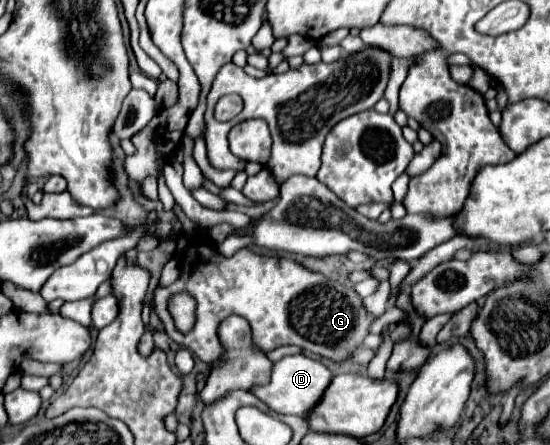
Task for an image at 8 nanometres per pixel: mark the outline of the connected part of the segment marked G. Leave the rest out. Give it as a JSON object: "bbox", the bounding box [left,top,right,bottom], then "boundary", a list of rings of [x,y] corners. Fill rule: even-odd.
{"bbox":[154,243,372,363],"boundary":[[[210,243],[192,245],[190,253],[186,247],[178,279],[168,287],[158,285],[154,289],[154,311],[164,325],[164,333],[184,349],[190,349],[204,363],[212,363],[224,353],[218,339],[218,325],[230,315],[240,315],[250,323],[252,341],[260,351],[298,345],[304,351],[334,361],[344,361],[360,347],[372,321],[352,287],[310,271],[288,257],[264,257],[248,247],[238,249],[232,257],[224,257]],[[180,291],[190,291],[198,301],[196,325],[186,335],[174,329],[172,317],[166,309],[170,293]]]}

